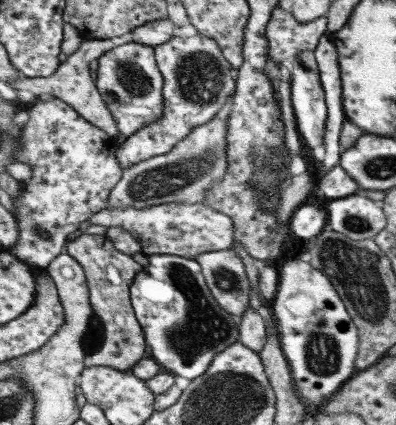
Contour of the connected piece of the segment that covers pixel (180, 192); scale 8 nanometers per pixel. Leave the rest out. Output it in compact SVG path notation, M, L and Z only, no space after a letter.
M227 106L220 108L211 120L194 126L184 139L165 154L130 164L121 171L121 177L109 191L105 209L129 207L140 209L165 203L192 205L206 197L211 185L219 183L226 169L226 116Z

